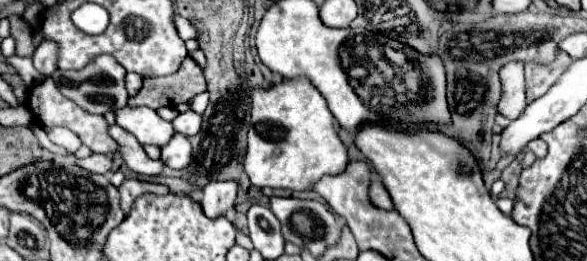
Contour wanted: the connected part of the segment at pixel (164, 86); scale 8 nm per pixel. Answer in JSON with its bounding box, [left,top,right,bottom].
[129,56,207,110]

